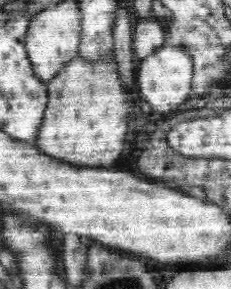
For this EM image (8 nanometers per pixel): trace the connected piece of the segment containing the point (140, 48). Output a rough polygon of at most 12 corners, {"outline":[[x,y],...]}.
{"outline":[[156,17],[135,20],[133,48],[136,61],[166,43],[166,28]]}

